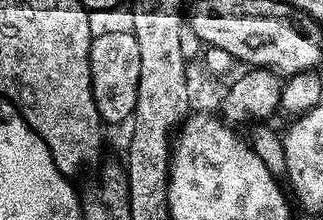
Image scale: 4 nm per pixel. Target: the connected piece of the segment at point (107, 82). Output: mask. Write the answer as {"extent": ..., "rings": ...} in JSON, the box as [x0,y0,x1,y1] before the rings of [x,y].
{"extent":[89,32,141,125],"rings":[[[103,32],[94,37],[89,50],[89,74],[93,86],[93,102],[97,102],[99,119],[104,125],[130,121],[137,106],[137,82],[141,78],[141,53],[134,32]]]}

